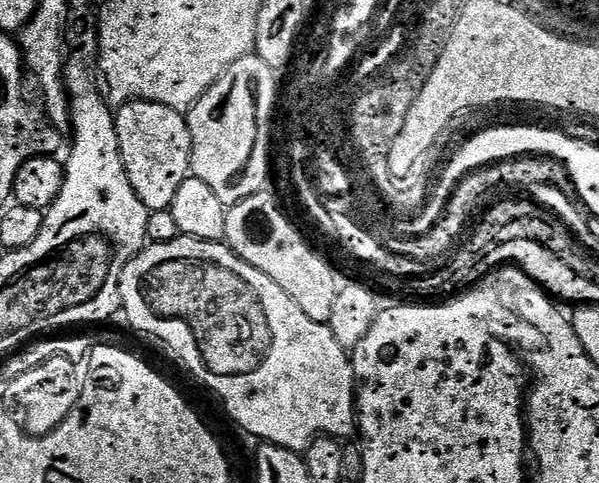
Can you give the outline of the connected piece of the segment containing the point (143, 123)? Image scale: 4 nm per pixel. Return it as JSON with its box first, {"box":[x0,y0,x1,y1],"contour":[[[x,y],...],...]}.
{"box":[114,101,192,212],"contour":[[[128,101],[119,108],[114,116],[122,163],[138,199],[151,212],[171,210],[178,187],[182,187],[192,171],[192,136],[187,116],[181,110],[153,101]]]}

